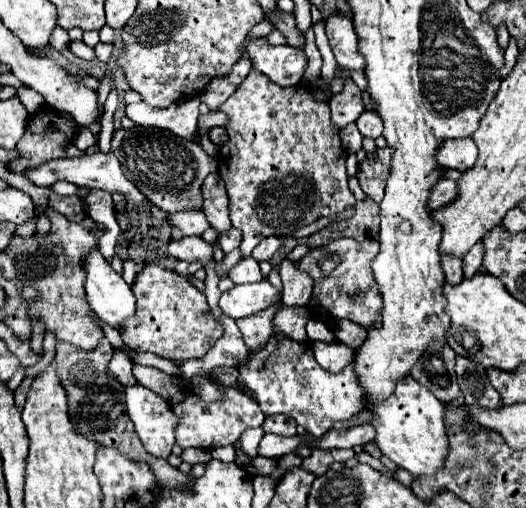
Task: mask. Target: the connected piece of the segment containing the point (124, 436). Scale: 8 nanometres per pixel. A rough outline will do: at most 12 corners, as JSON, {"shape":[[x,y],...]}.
{"shape":[[56,344],[56,370],[76,432],[146,462],[166,490],[192,476],[144,450],[124,386],[108,376],[114,348]]}

